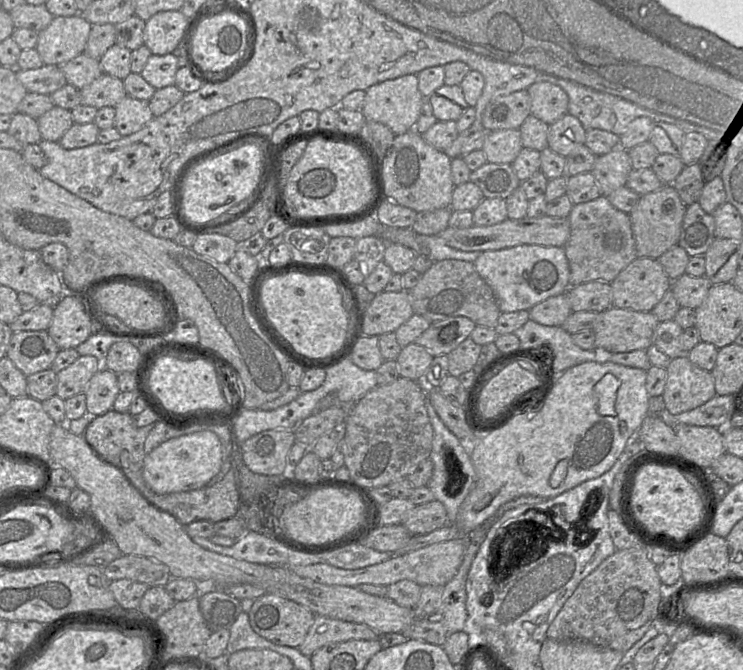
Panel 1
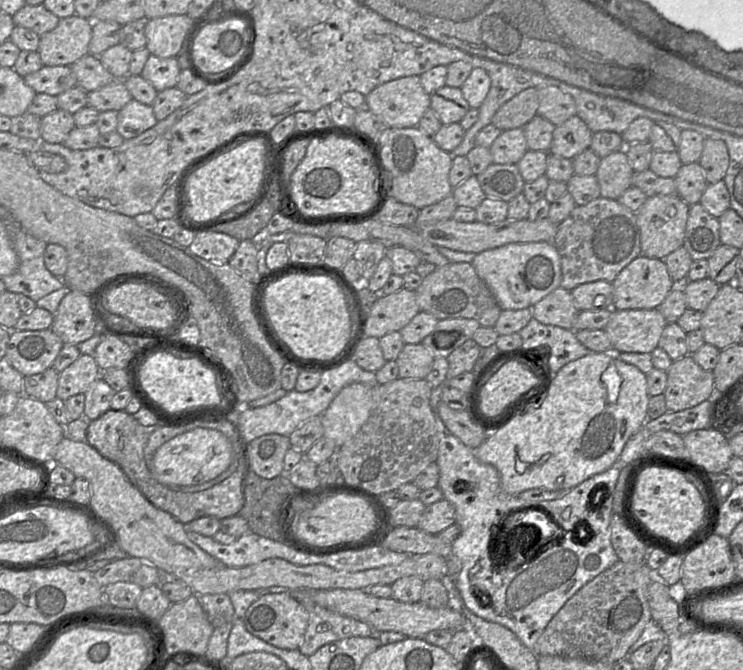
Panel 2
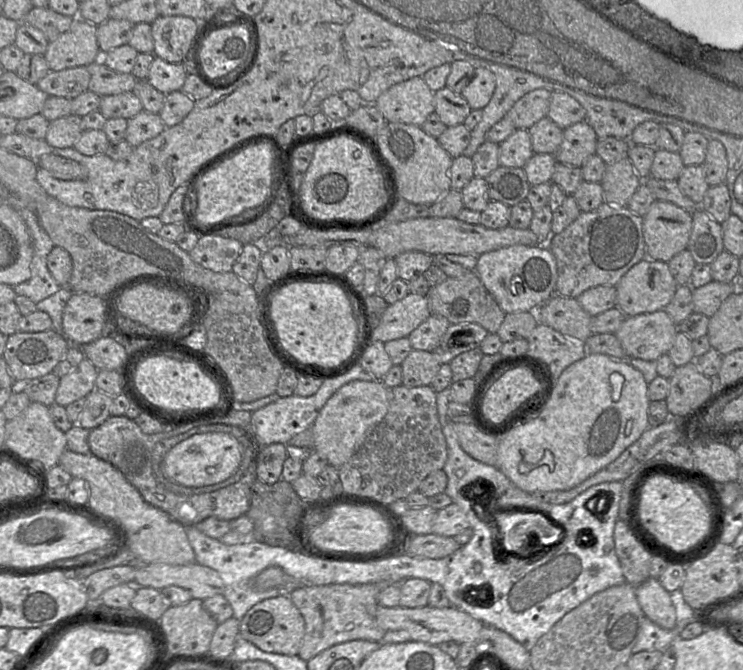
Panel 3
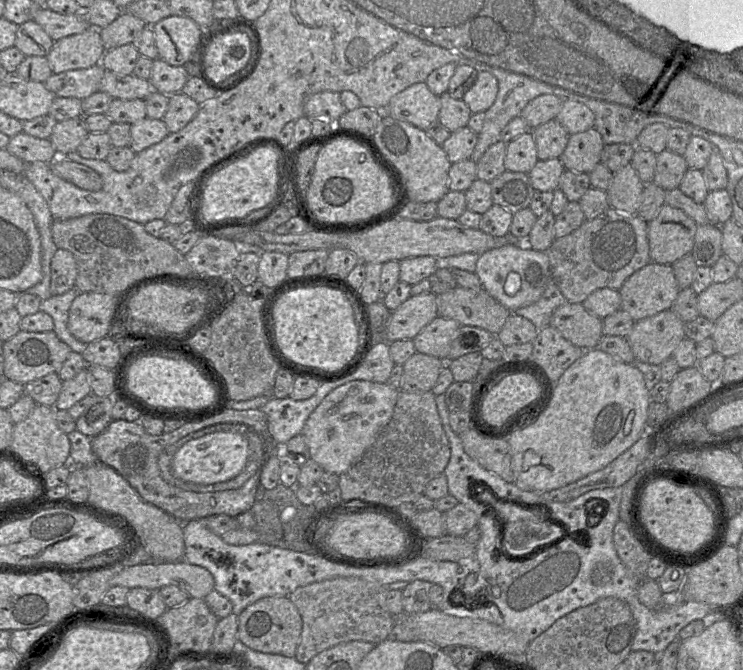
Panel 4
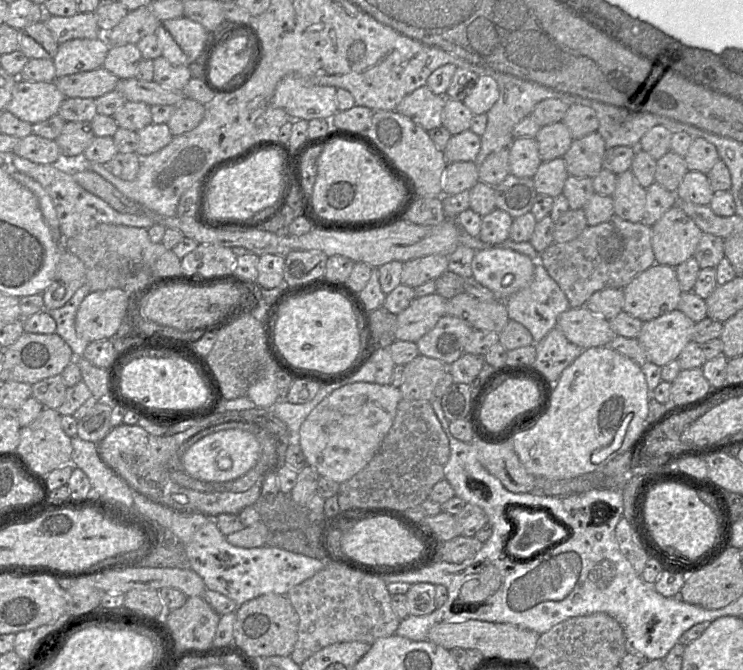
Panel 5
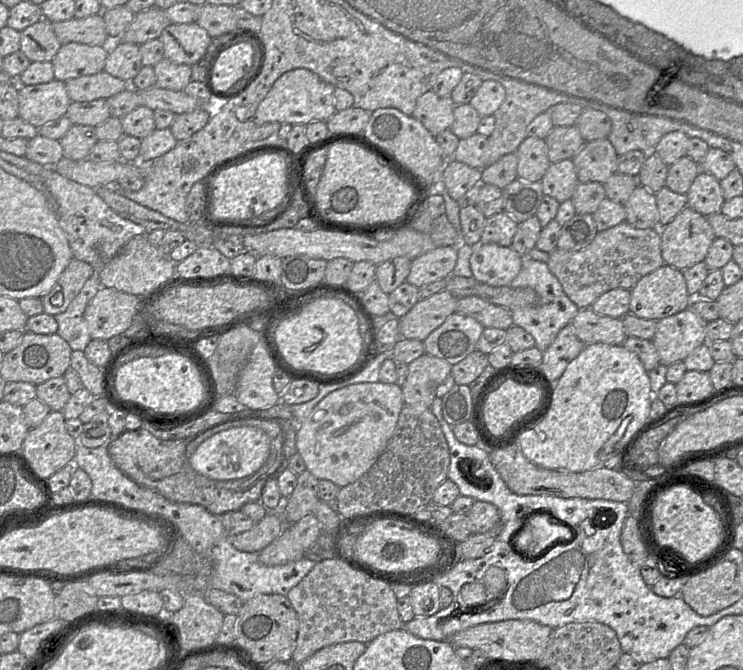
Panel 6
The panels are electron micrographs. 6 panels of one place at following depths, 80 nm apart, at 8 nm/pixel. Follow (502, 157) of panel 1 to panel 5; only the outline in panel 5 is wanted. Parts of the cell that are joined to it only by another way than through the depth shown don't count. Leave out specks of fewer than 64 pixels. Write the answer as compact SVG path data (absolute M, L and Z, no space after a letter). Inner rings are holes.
M516 138L509 146L510 174L532 179L542 160L535 138Z

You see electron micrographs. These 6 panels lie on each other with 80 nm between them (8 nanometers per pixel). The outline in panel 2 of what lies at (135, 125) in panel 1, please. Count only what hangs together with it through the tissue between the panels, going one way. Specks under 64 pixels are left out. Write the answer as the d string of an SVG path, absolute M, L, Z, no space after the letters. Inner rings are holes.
M133 99L119 111L117 132L129 140L143 134L158 122L151 105Z

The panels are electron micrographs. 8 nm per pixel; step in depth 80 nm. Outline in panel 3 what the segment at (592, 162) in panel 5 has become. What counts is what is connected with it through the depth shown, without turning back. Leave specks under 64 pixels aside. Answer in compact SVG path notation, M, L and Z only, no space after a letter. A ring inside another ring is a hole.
M586 121L578 122L563 130L562 143L554 156L558 162L581 167L590 156L596 154L597 141L594 129Z

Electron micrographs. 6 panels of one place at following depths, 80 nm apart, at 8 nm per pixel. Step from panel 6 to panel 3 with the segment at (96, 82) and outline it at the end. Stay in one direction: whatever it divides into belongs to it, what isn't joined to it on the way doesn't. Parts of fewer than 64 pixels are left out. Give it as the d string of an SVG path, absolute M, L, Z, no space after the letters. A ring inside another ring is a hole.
M88 67L50 71L36 84L48 96L74 99L89 90L91 75Z

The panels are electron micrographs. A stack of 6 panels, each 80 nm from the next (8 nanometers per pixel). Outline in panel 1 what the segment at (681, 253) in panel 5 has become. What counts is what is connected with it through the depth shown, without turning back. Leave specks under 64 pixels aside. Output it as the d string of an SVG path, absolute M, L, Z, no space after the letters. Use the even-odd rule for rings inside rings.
M664 184L659 189L640 195L629 213L636 256L659 259L665 252L678 245L686 205L678 197L672 185Z

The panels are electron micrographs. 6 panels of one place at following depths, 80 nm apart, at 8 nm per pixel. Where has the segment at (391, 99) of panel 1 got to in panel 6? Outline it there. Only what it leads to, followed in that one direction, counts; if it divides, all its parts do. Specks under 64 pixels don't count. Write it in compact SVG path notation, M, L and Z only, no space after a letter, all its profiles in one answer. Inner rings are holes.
M433 91L422 94L416 102L412 117L436 137L444 130L450 129L453 124L454 103L449 96L440 96Z

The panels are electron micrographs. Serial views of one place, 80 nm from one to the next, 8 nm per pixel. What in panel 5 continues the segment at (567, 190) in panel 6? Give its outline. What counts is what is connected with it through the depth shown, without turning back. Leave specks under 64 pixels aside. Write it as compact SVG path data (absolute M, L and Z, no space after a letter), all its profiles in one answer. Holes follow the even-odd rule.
M562 157L542 162L532 179L538 194L555 198L563 193L568 177L569 174Z

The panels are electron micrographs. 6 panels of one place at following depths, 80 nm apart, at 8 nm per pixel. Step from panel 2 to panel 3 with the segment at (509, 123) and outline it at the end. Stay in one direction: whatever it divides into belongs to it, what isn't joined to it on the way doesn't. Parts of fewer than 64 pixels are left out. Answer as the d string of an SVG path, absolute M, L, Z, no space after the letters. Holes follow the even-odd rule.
M544 89L533 90L519 99L505 117L515 129L529 129L547 117L551 92Z

